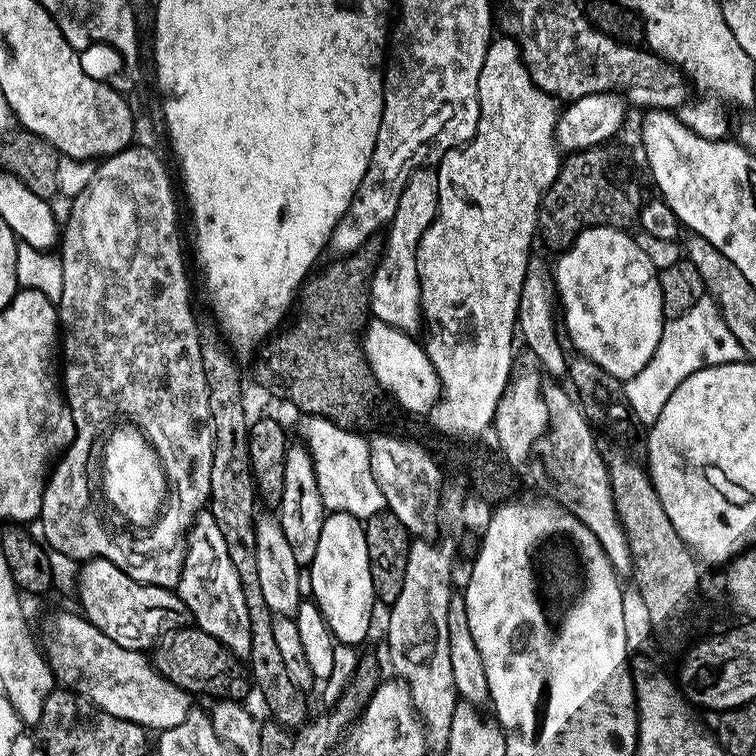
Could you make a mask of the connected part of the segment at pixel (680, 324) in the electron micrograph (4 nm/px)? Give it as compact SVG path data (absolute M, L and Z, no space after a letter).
M704 295L686 314L673 320L664 321L662 338L646 366L638 370L629 380L623 381L624 401L633 417L641 420L644 426L650 426L662 414L662 406L666 406L670 394L682 386L690 374L703 368L718 366L719 364L739 364L747 357L745 348L738 338L726 326L724 315L720 313L720 306L711 295Z

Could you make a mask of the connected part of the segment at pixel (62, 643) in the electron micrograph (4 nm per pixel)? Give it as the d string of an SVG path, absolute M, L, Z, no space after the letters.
M79 611L60 612L45 626L42 651L52 667L53 677L59 683L61 680L64 683L61 685L65 689L91 700L102 710L106 710L106 714L114 714L114 718L140 724L145 730L163 730L186 722L190 711L189 693L167 680L161 672L157 672L151 659L144 652L135 652L118 646L114 638L106 638L106 634L102 634L102 630L98 630L98 626L91 624Z

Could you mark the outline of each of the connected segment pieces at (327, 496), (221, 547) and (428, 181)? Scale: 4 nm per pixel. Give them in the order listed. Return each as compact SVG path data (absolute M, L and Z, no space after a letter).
M309 417L306 426L307 447L312 454L315 464L315 474L318 478L319 492L322 494L323 504L327 511L350 513L359 520L369 520L381 513L386 507L385 496L374 478L372 459L370 458L371 443L360 436L361 433L353 429L346 429L328 419Z
M202 510L196 516L188 529L183 554L178 594L188 608L191 623L210 634L210 638L218 638L233 656L246 658L250 654L250 613L246 611L246 594L242 594L238 570L234 570L234 562L230 562L222 530L218 530L218 522L214 522L211 512Z
M431 167L419 168L406 182L406 186L400 195L398 210L394 214L391 224L386 229L388 244L383 245L382 259L376 265L376 273L372 276L372 287L368 289L370 312L375 319L386 322L398 330L409 334L416 334L422 328L422 313L420 311L420 279L418 278L418 266L416 265L416 251L422 234L434 222L436 207L438 206L438 178Z

